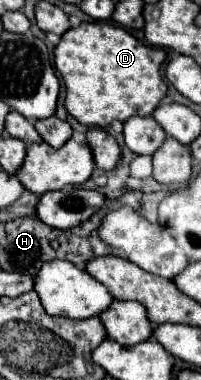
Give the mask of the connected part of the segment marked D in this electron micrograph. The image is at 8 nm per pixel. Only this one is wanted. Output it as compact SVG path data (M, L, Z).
M83 22L77 28L69 28L55 48L55 68L63 76L67 88L67 112L87 126L109 126L113 120L125 122L131 116L151 116L167 94L167 84L161 76L165 58L167 52L163 48L145 46L121 26L109 22Z

